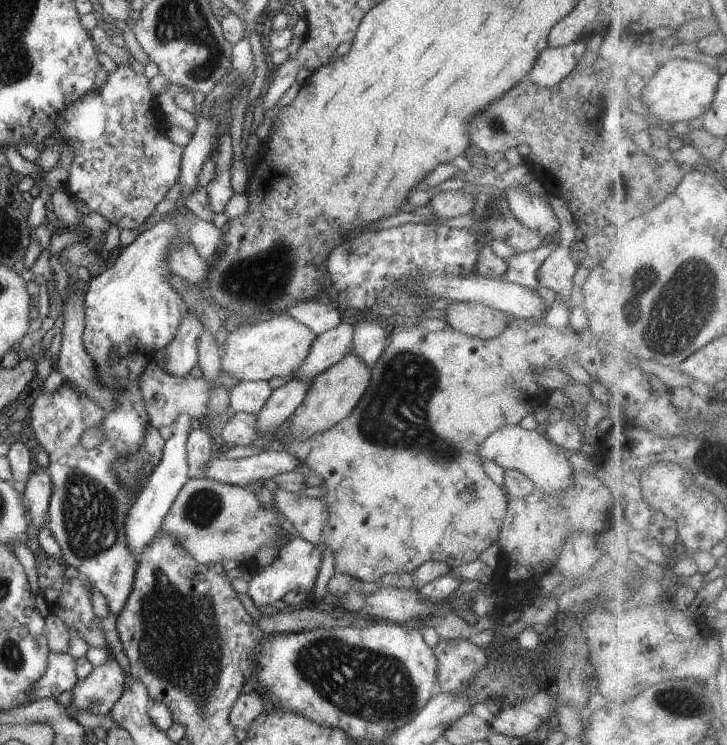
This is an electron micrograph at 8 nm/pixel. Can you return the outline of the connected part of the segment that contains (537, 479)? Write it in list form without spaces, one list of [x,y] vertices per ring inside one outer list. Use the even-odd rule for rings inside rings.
[[[504,425],[494,431],[479,448],[482,460],[493,460],[504,469],[514,469],[527,476],[536,489],[545,495],[554,495],[558,491],[568,491],[575,476],[568,461],[570,452],[549,441],[543,431],[523,429],[520,425]]]

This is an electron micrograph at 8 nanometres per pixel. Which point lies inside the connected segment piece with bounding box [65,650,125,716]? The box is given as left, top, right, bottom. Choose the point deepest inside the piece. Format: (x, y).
(98, 692)

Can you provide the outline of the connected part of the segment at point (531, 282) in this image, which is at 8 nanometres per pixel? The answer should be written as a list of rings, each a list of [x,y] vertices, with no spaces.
[[[557,235],[556,238],[544,242],[540,248],[534,251],[520,252],[504,259],[508,265],[508,270],[503,274],[502,278],[505,281],[514,284],[518,283],[539,292],[536,273],[544,260],[554,252],[559,240],[560,236]]]

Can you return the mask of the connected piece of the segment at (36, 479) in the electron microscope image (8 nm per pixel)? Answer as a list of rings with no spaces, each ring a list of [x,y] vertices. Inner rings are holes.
[[[44,467],[38,468],[28,479],[25,486],[25,500],[27,501],[27,518],[29,524],[39,530],[47,524],[49,500],[53,484]]]

